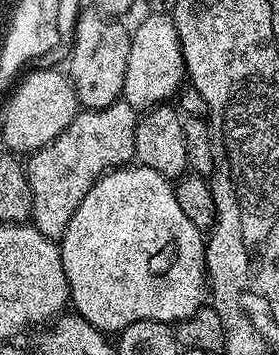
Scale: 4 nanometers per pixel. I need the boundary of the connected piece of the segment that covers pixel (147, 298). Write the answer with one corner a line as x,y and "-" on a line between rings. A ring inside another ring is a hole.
126,165
105,172
97,180
95,186
83,197
83,201
79,203
79,209
75,209
64,235
59,240
63,273
67,273
67,285
69,286
72,310
81,315
91,325
95,325
95,329
106,333
120,333
127,325
135,325
135,321
143,321
144,319
170,325
182,323
184,319
191,317
196,311
206,306
207,303
206,242
206,236
198,227
191,225
187,213
183,213
183,209
177,200
174,184
170,180
164,179
159,173
155,173
155,169
147,169
140,165

